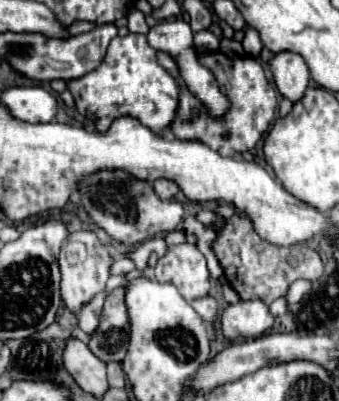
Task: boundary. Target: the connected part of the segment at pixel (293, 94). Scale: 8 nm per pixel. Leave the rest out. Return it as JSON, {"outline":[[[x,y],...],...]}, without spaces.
{"outline":[[[278,53],[278,55],[274,55],[270,69],[274,75],[274,83],[276,83],[278,91],[282,93],[282,97],[286,97],[294,103],[304,95],[308,81],[310,81],[310,73],[300,55]]]}

